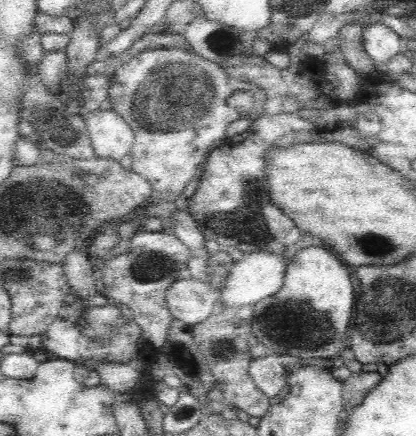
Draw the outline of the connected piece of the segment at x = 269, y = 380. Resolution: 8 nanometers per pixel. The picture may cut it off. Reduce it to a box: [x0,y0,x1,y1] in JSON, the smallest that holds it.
[250,354,290,398]

